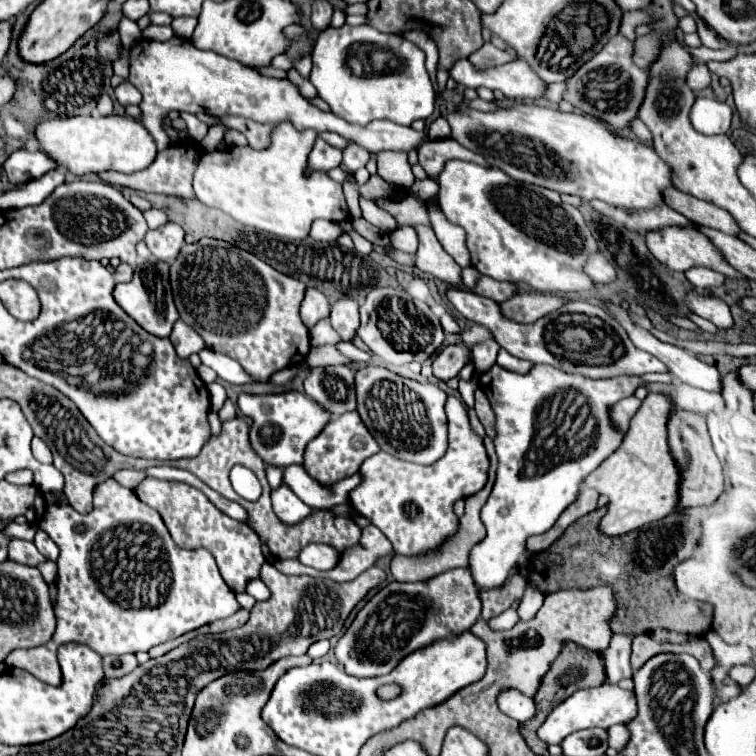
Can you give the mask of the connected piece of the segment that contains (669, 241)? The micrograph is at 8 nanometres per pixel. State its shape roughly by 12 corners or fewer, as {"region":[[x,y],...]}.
{"region":[[666,226],[644,234],[656,260],[676,272],[708,266],[744,278],[696,228]]}

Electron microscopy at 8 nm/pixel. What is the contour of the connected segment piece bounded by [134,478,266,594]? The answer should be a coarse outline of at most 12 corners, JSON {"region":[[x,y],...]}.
{"region":[[144,478],[134,494],[172,540],[206,548],[232,592],[260,576],[258,534],[184,482]]}

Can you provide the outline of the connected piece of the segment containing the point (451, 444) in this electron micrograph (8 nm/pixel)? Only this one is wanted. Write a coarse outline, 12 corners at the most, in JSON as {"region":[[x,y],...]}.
{"region":[[446,400],[448,450],[422,466],[378,452],[350,504],[398,554],[456,532],[454,502],[488,478],[464,402]]}

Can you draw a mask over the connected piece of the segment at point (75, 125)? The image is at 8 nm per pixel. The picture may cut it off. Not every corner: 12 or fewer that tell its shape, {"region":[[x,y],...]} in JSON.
{"region":[[130,116],[46,120],[36,138],[72,174],[148,168],[156,142]]}

